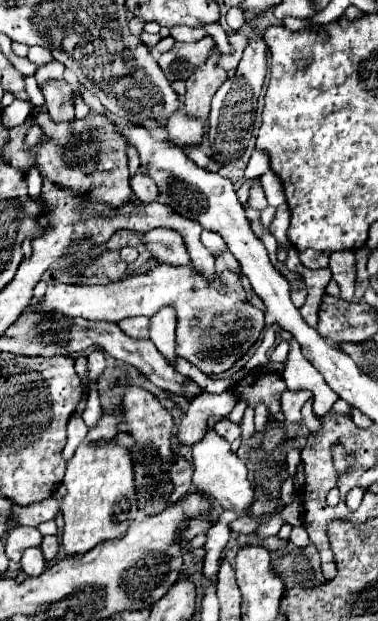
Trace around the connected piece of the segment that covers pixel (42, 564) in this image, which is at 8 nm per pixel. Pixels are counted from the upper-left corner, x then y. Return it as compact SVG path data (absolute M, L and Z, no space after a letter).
M38 547L26 549L22 555L22 571L30 577L38 577L44 573L44 569L46 569L46 559L44 559L42 551Z

